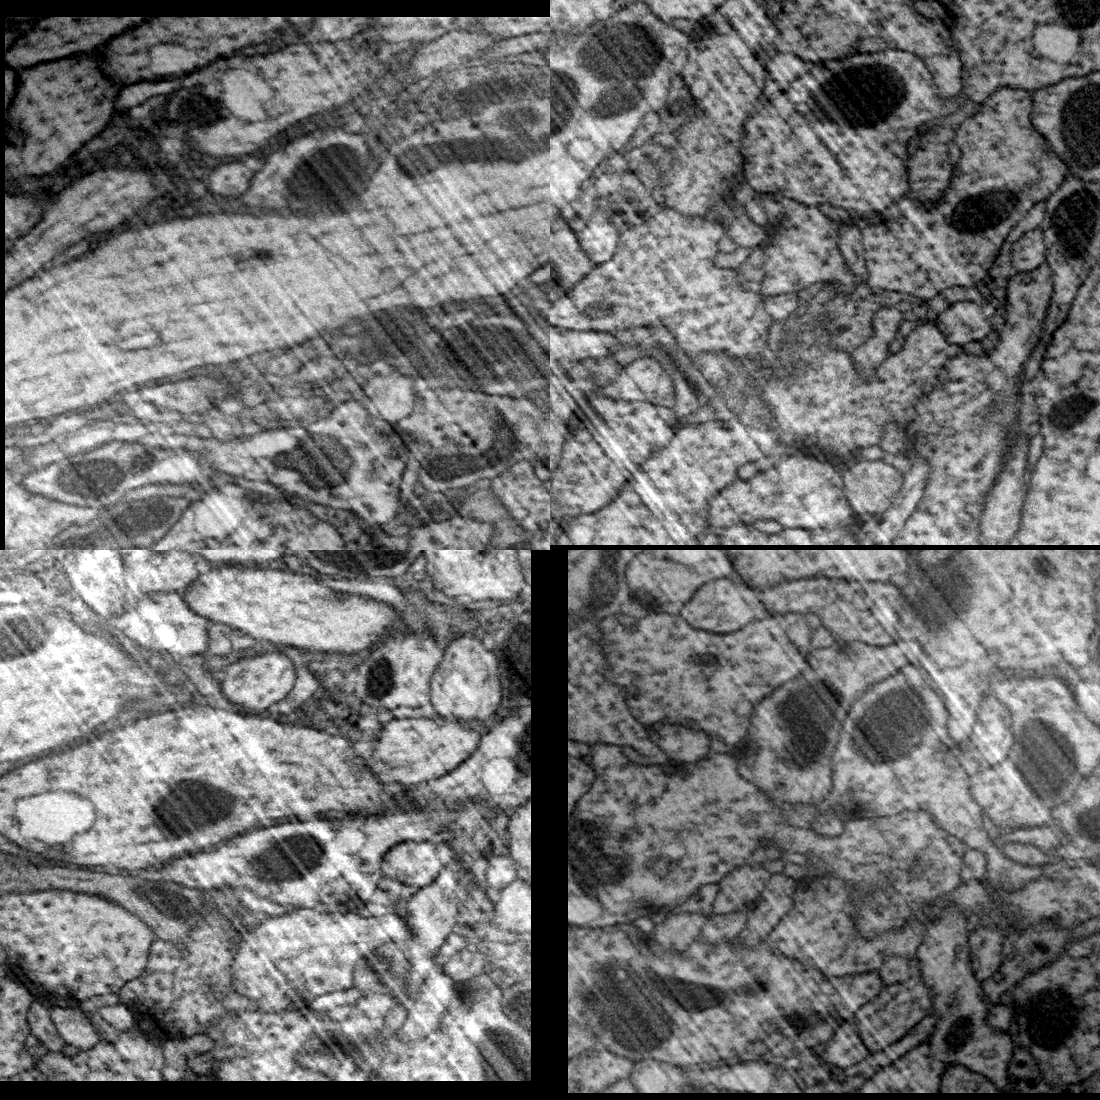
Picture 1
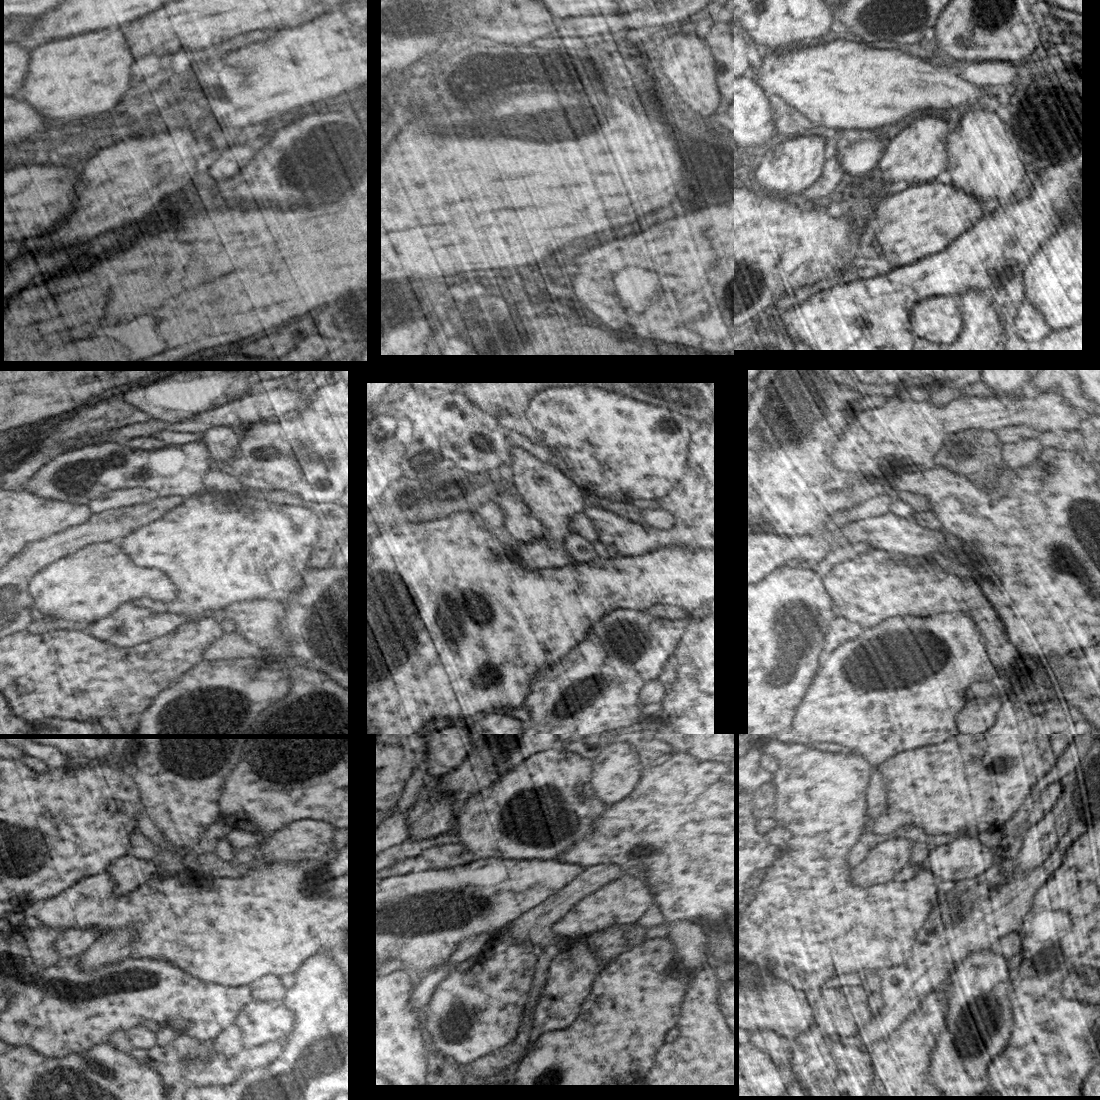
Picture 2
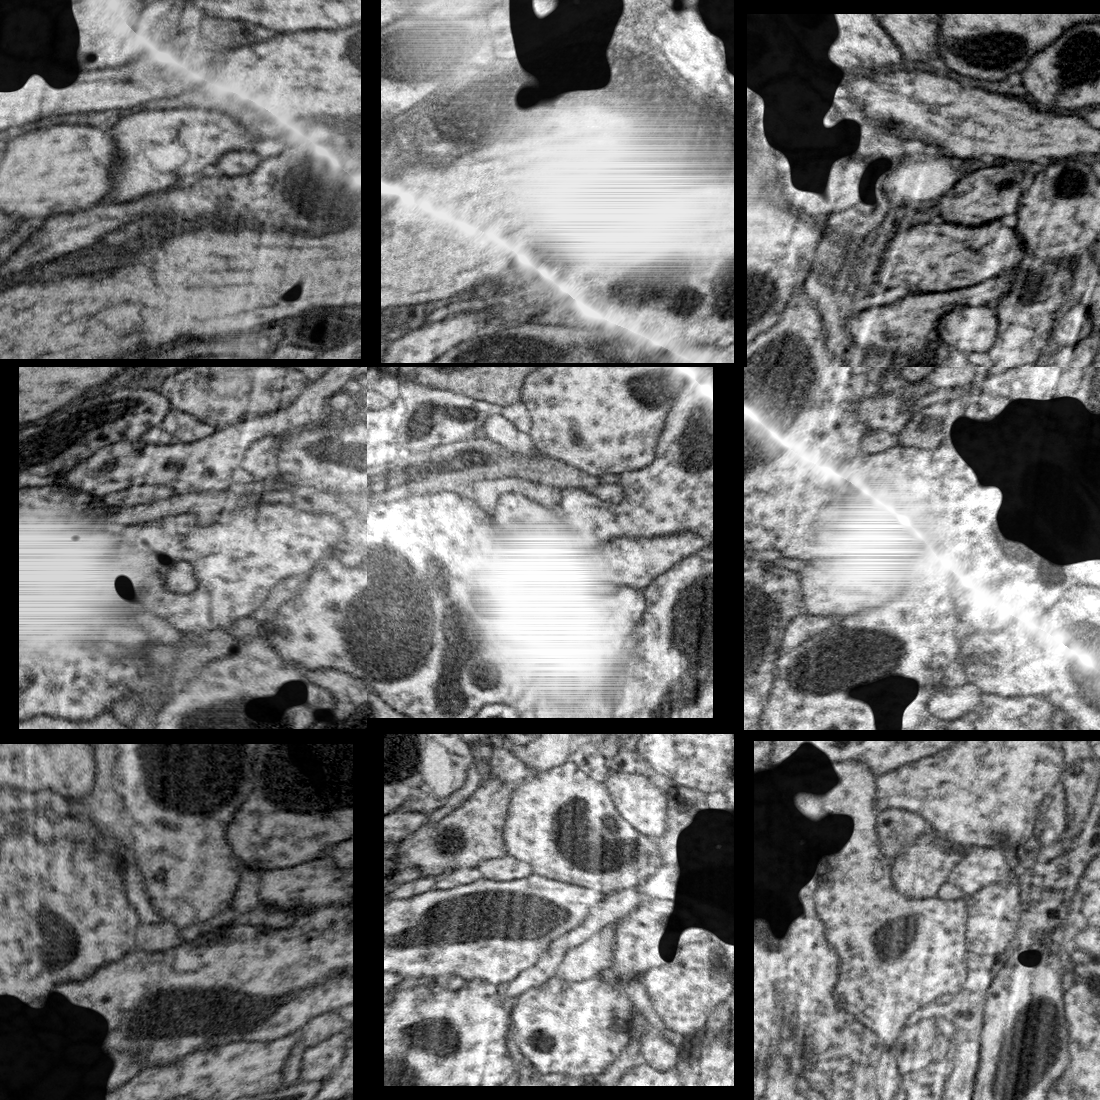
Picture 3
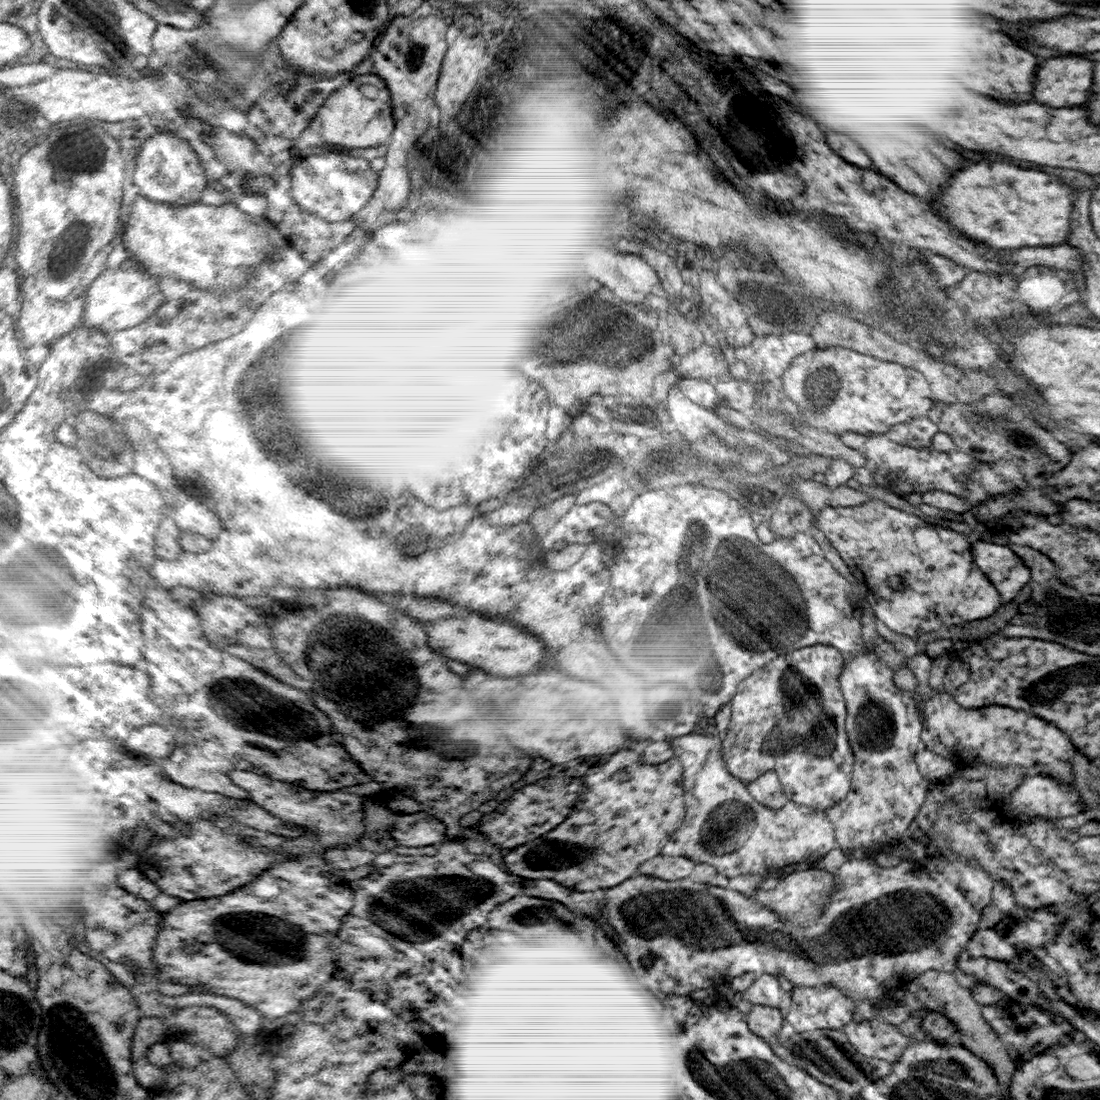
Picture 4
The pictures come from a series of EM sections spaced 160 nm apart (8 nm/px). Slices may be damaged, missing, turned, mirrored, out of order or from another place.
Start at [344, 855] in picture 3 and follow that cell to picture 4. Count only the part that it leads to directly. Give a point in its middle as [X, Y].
[765, 789]

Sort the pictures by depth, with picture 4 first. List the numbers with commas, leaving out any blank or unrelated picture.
4, 3, 2, 1

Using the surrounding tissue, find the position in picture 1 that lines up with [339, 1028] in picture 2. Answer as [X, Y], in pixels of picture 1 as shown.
[961, 1015]

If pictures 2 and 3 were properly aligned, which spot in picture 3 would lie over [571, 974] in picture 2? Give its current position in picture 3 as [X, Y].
[660, 1009]

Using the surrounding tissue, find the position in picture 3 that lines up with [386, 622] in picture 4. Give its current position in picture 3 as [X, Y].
[676, 570]

